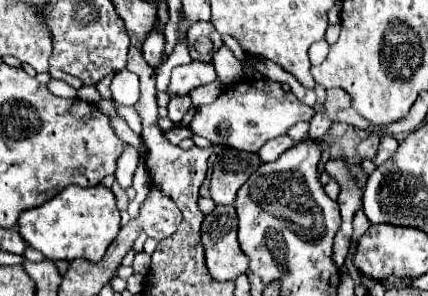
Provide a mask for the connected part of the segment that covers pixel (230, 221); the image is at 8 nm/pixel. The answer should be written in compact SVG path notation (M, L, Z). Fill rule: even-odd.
M215 206L201 224L203 248L209 274L219 280L235 280L247 272L249 260L237 242L237 212L235 206Z

